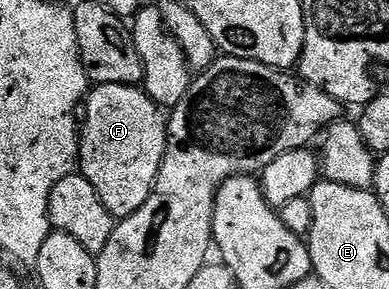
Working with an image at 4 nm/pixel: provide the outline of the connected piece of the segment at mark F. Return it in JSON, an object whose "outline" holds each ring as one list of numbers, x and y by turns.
{"outline":[[96,84,88,91,81,112,77,168,89,186,97,190,97,198,101,198,105,210,109,210,116,221,141,210,149,194,155,191,155,179,167,149,167,122,164,109,154,104,142,87,133,84]]}

